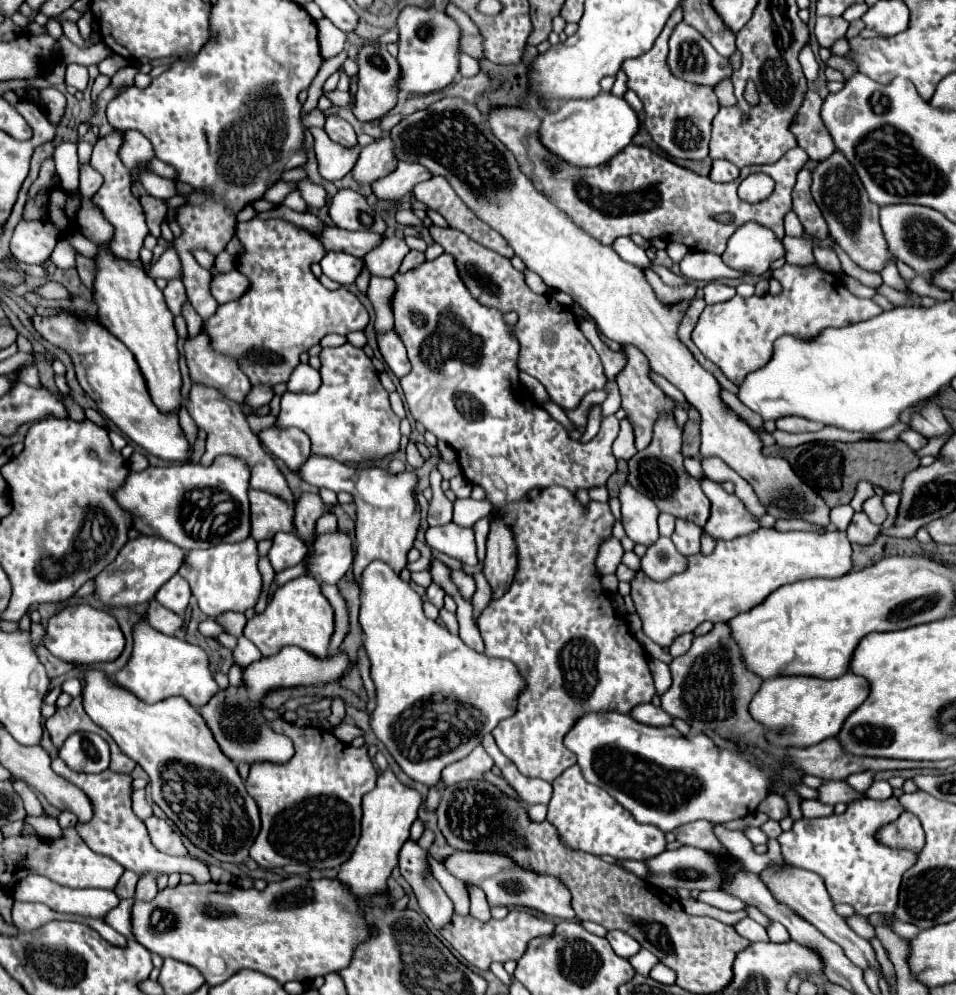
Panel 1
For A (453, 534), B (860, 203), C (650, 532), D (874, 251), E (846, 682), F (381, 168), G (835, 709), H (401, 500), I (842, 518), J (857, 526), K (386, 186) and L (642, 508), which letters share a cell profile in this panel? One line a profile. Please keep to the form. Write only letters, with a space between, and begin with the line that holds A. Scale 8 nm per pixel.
A
B D
C L
E G
F
H
I
J
K

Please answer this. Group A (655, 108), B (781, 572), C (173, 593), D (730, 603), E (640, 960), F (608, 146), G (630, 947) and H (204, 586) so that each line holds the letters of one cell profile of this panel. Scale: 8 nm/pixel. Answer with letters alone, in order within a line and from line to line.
A
B D
C
E
F
G
H

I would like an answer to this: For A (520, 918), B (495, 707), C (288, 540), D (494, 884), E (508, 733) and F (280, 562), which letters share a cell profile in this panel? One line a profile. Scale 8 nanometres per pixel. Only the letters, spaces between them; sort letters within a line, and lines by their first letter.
A
B
C F
D
E

